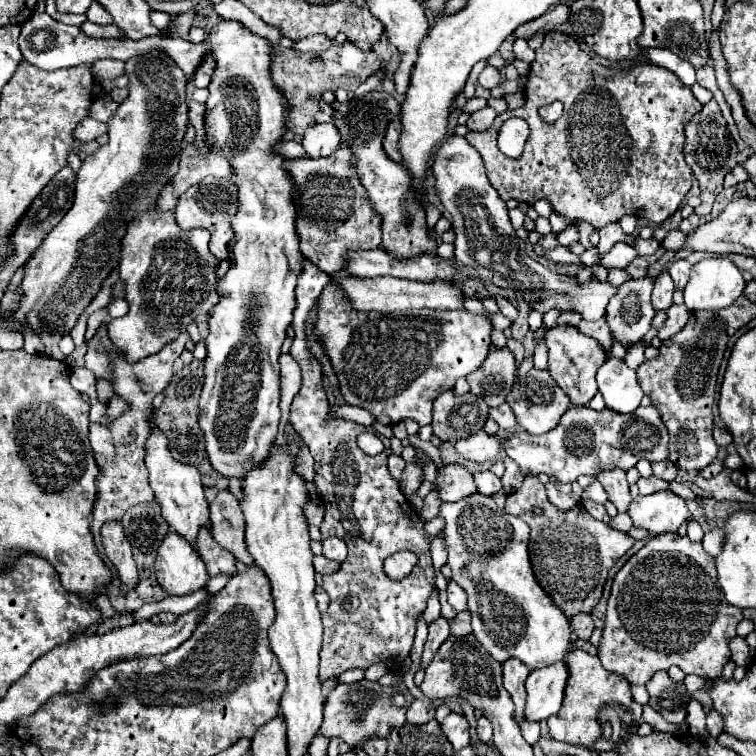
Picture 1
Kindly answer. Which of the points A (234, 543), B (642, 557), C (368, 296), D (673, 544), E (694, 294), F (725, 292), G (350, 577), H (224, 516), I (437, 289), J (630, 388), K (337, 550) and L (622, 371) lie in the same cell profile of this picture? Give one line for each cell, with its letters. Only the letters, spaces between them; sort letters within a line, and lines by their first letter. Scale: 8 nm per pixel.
A H
B D
C I
E F
G
J L
K

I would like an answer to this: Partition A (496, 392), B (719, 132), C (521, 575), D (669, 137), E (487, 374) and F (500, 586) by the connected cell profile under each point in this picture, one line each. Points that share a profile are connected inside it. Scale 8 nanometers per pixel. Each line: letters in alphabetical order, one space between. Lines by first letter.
A E
B
C F
D

